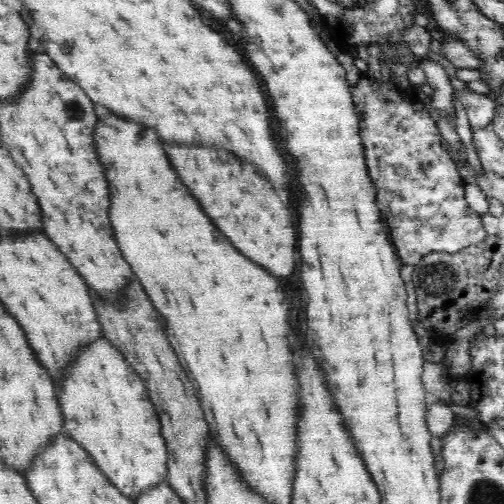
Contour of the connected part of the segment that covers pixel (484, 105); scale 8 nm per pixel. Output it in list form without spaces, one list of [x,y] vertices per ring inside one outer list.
[[[453,89],[456,102],[464,108],[470,126],[490,125],[493,117],[493,102],[486,94],[479,94],[470,89]]]

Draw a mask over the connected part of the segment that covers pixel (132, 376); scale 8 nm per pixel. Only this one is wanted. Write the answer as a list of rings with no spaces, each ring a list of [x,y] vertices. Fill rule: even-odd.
[[[106,338],[92,348],[92,352],[84,352],[84,360],[80,360],[80,368],[72,372],[72,380],[68,382],[68,396],[60,402],[64,408],[66,430],[72,432],[74,442],[78,442],[87,452],[89,460],[94,462],[100,474],[109,480],[120,494],[136,503],[140,496],[168,482],[168,445],[162,434],[160,417],[148,392],[138,378],[138,374],[127,363],[122,351],[114,348]]]

